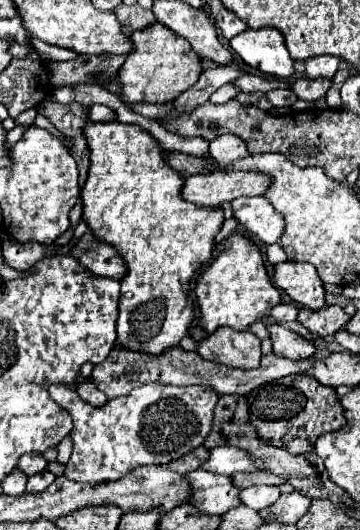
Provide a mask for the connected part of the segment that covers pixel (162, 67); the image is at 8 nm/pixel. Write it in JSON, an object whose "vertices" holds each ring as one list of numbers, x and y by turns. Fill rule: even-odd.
{"vertices":[[154,23,144,31,134,31,130,41,134,49,118,71,118,97,130,109,138,103,168,103,198,81,198,75,202,71,200,57,192,51,188,41,174,35,166,25]]}

